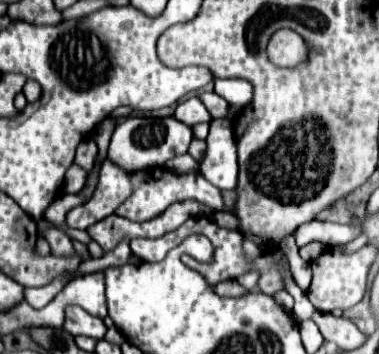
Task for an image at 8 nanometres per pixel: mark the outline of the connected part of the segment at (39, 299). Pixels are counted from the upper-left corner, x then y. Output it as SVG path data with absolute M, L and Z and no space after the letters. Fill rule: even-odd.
M54 280L50 286L44 286L44 288L26 288L24 290L26 302L32 304L34 308L44 308L62 290L62 286L64 284L60 284L58 280Z

